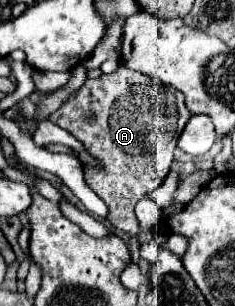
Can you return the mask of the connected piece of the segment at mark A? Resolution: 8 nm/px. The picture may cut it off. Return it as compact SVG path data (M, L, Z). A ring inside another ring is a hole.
M123 65L111 75L87 79L69 103L49 117L49 121L79 139L87 153L99 161L99 167L85 169L85 183L105 201L109 209L105 219L129 235L139 233L139 221L133 211L137 201L167 177L177 139L189 119L191 111L185 107L181 91L159 85Z

